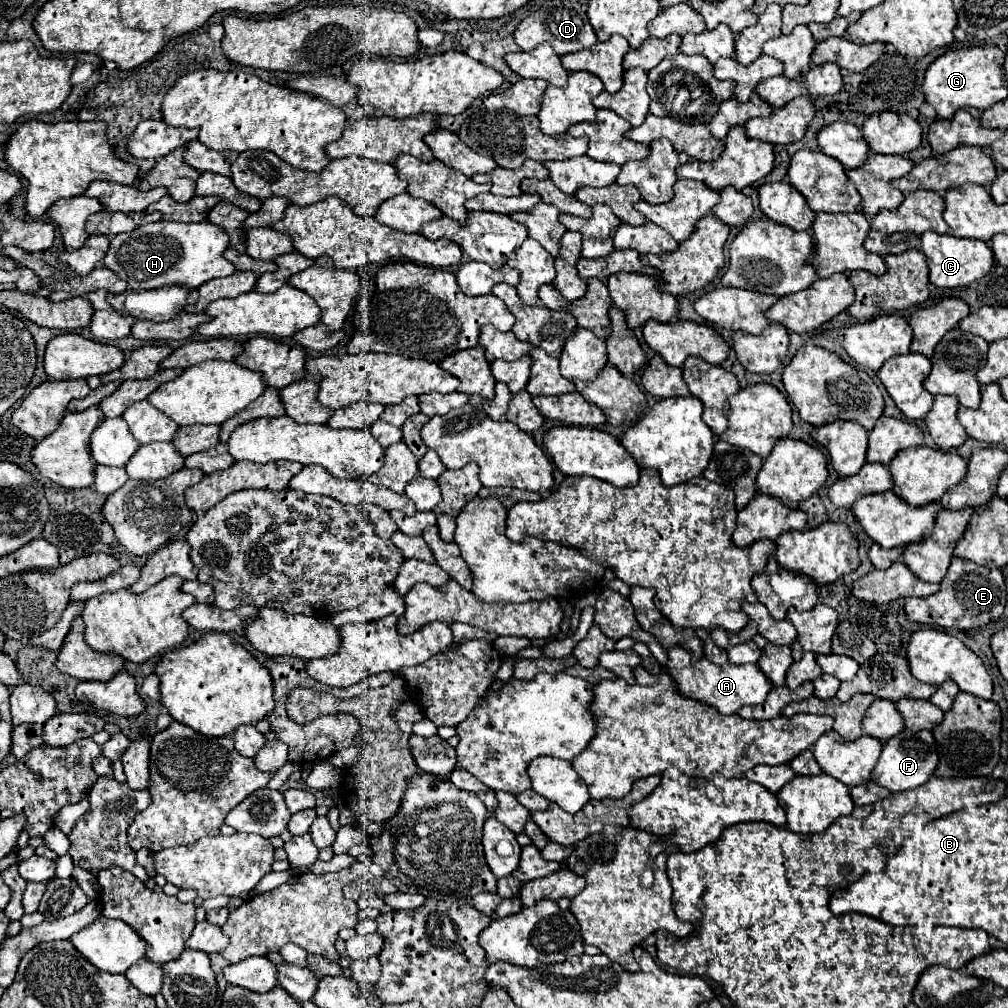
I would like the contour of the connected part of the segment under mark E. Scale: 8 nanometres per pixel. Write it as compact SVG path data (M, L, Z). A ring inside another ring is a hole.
M954 557L946 577L940 583L940 591L920 599L908 597L904 611L906 617L914 623L970 631L976 627L984 627L990 621L996 621L1004 613L1004 603L1006 603L1006 585L1000 569L984 569L980 565L974 565L972 561Z

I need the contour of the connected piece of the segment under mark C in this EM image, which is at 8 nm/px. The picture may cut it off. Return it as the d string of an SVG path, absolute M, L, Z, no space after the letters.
M926 231L922 235L922 253L926 255L930 267L930 283L934 283L940 289L956 289L972 285L980 281L984 275L988 275L996 263L988 243L980 239L958 239L948 233L938 235L934 231Z

